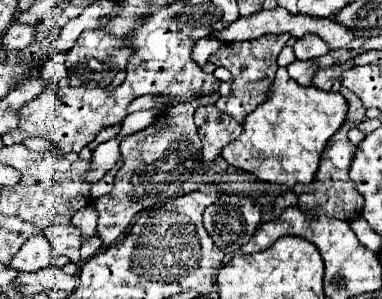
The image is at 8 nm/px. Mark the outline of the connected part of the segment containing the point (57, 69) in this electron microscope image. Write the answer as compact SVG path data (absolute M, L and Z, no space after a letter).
M52 58L46 60L46 64L42 66L42 78L46 84L52 84L52 82L58 82L62 78L66 78L66 66L64 64L58 64L54 62Z

